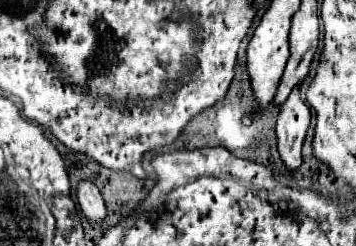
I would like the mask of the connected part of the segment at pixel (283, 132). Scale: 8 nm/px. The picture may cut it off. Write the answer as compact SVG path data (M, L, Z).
M299 89L291 91L277 117L277 149L289 171L301 167L301 145L311 121L311 111L303 103Z

